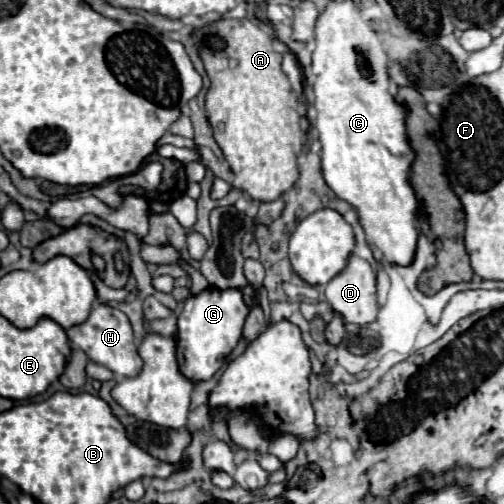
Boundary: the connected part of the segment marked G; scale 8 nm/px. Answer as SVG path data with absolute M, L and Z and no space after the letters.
M209 287L199 295L191 295L179 315L179 331L175 336L176 356L181 373L189 381L211 379L227 361L243 333L243 323L249 307L243 303L239 289Z

